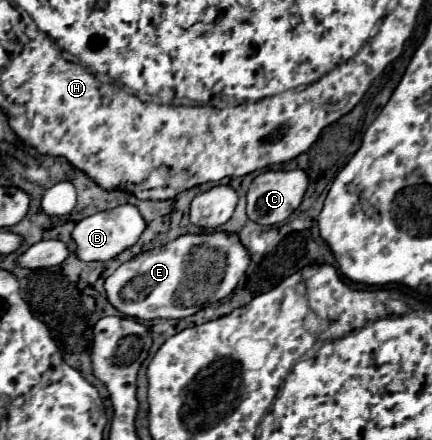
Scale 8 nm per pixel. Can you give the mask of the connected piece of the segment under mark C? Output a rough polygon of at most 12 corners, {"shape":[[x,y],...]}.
{"shape":[[300,168],[266,170],[248,188],[248,218],[272,226],[304,200]]}

